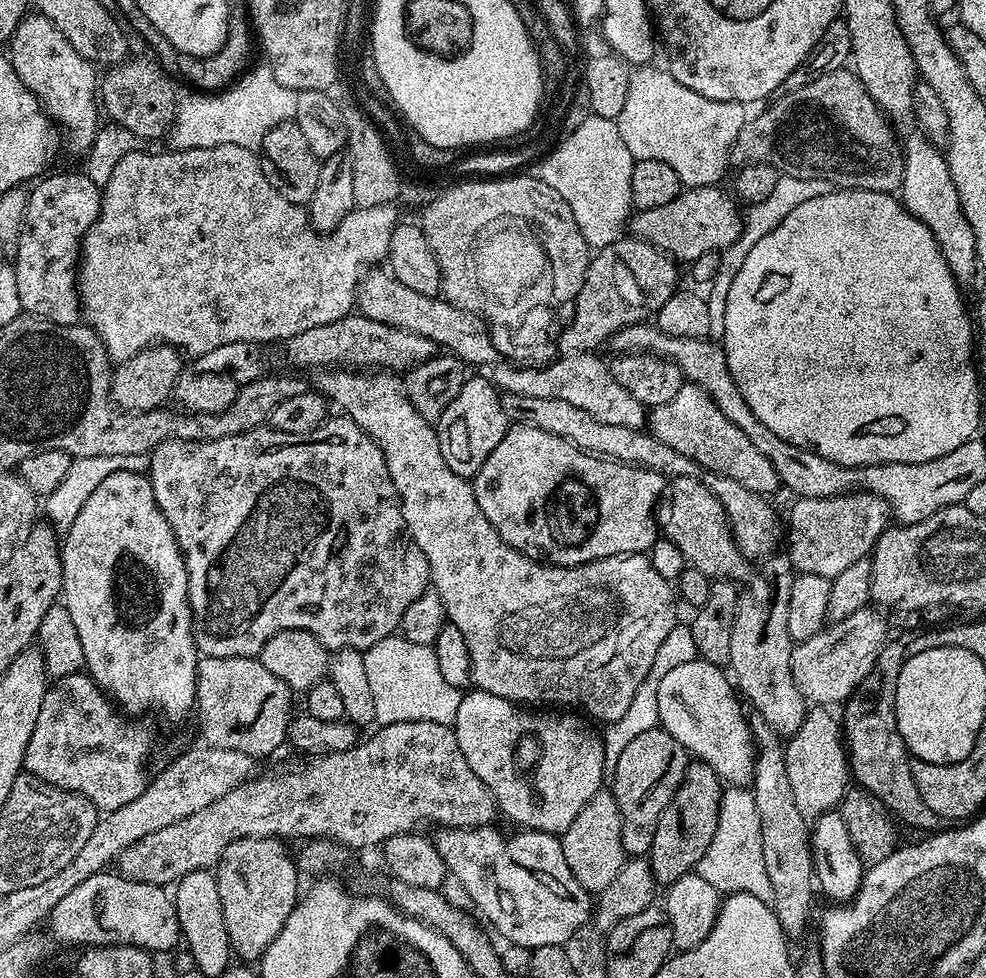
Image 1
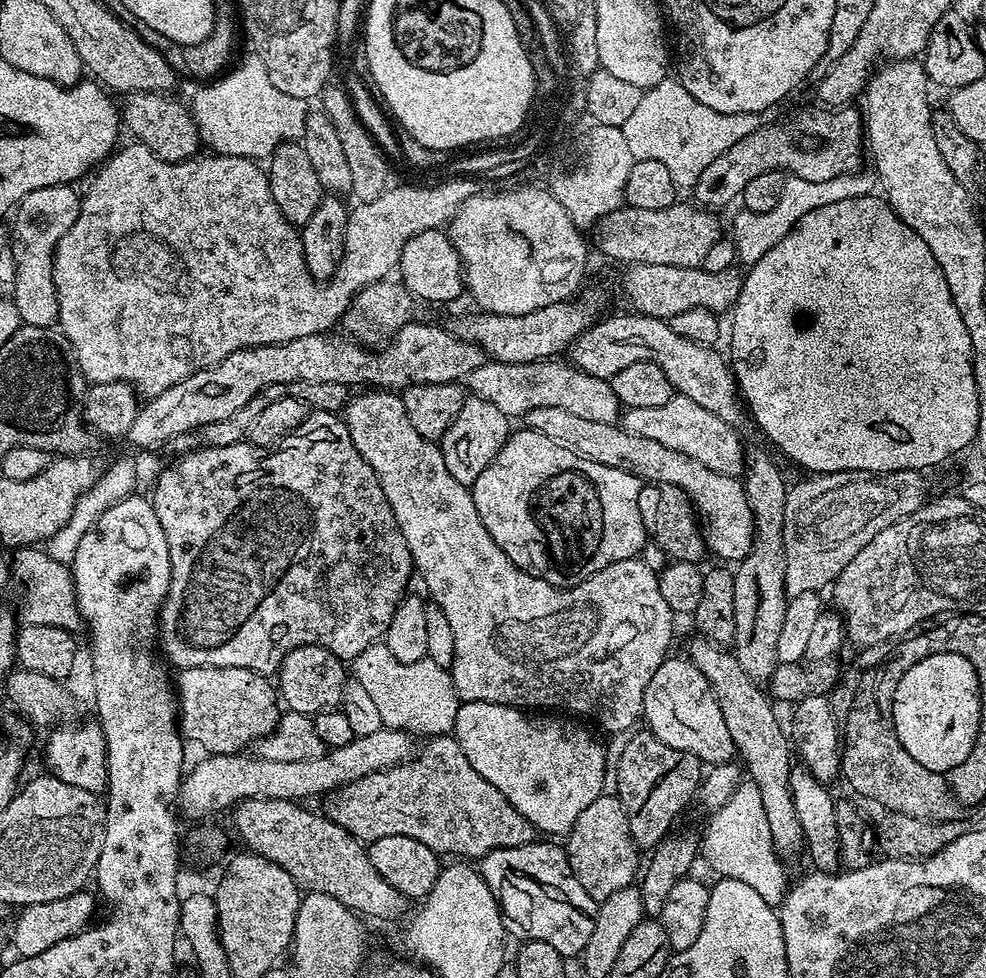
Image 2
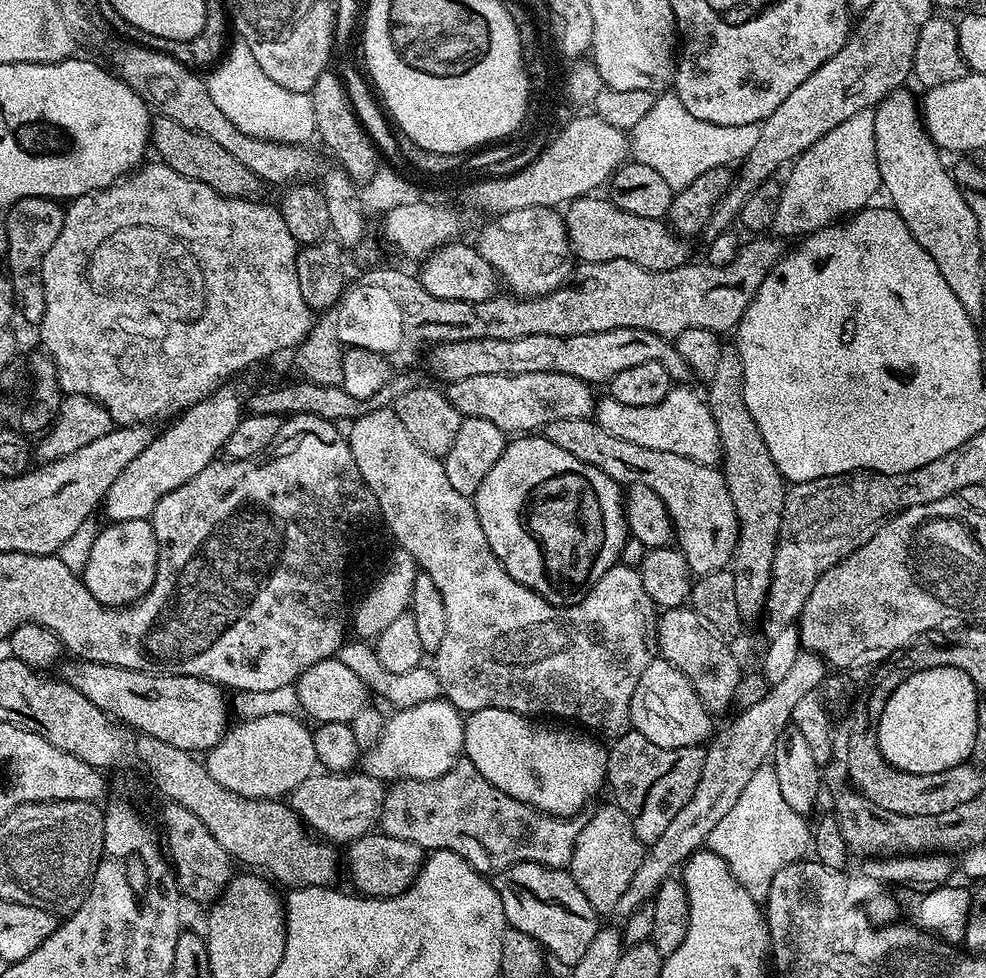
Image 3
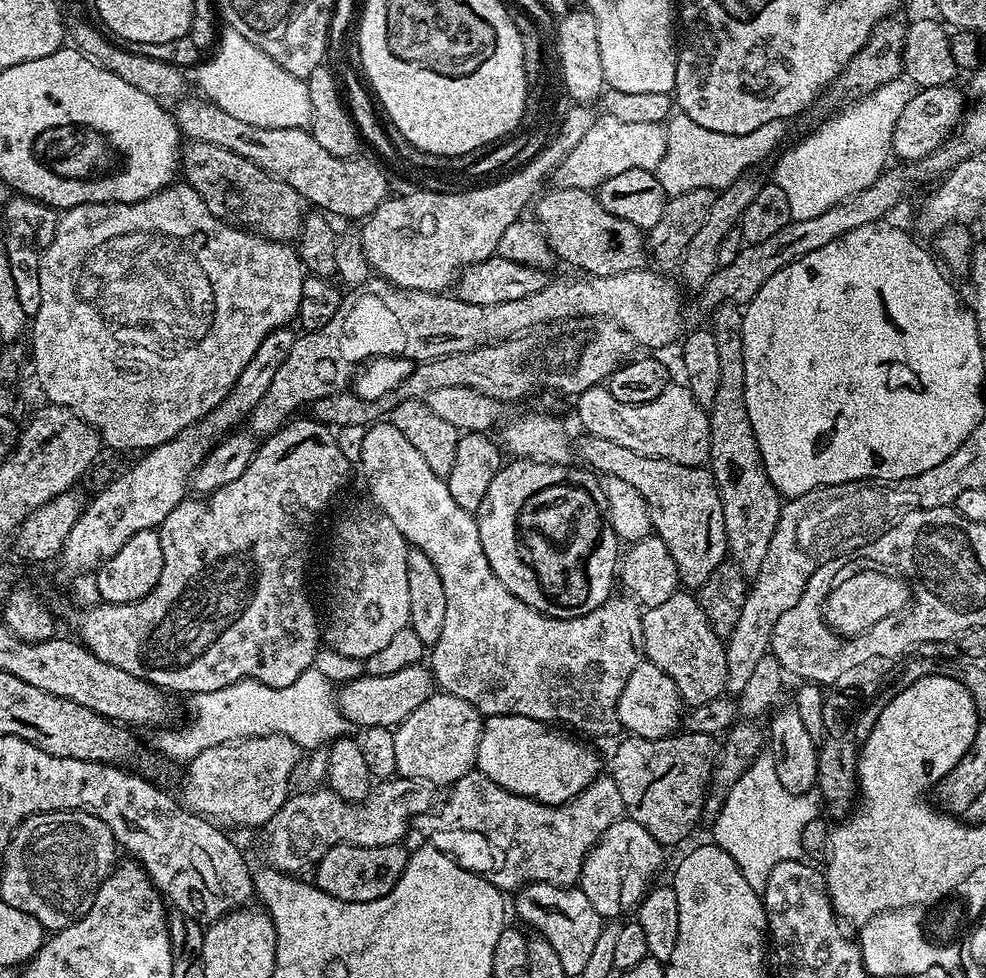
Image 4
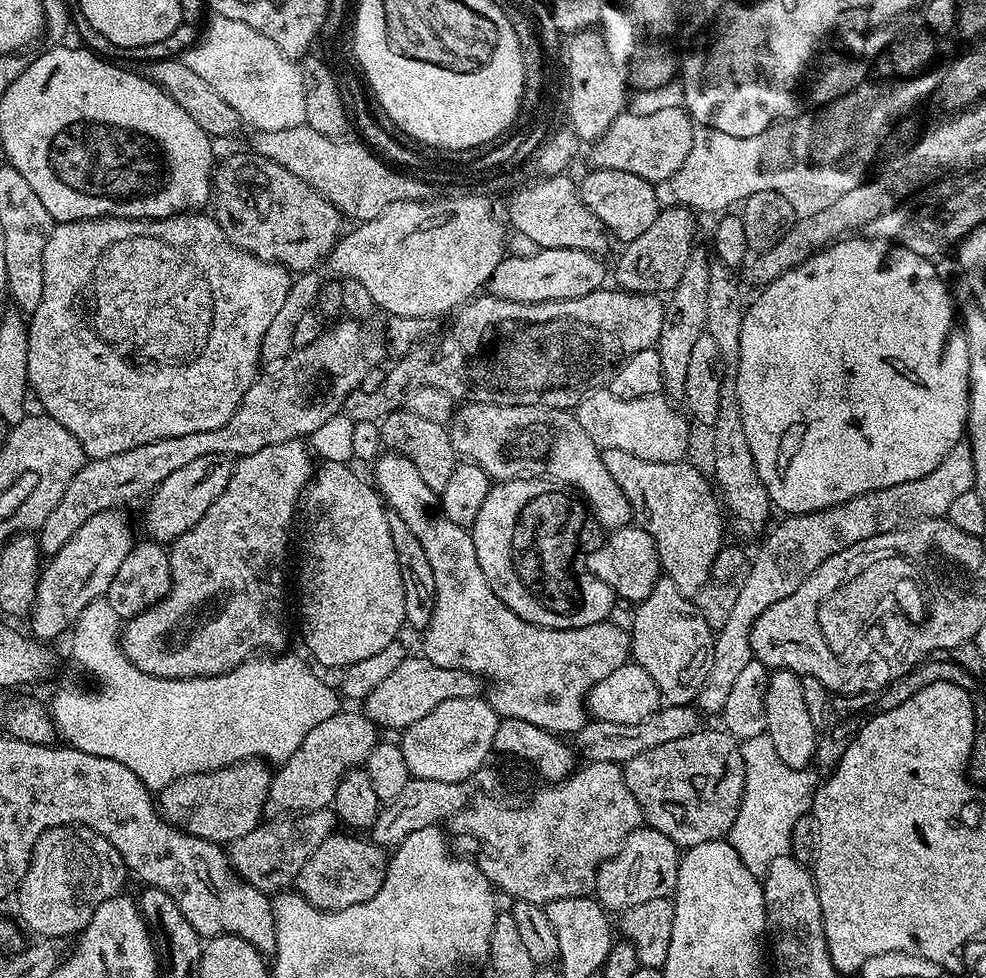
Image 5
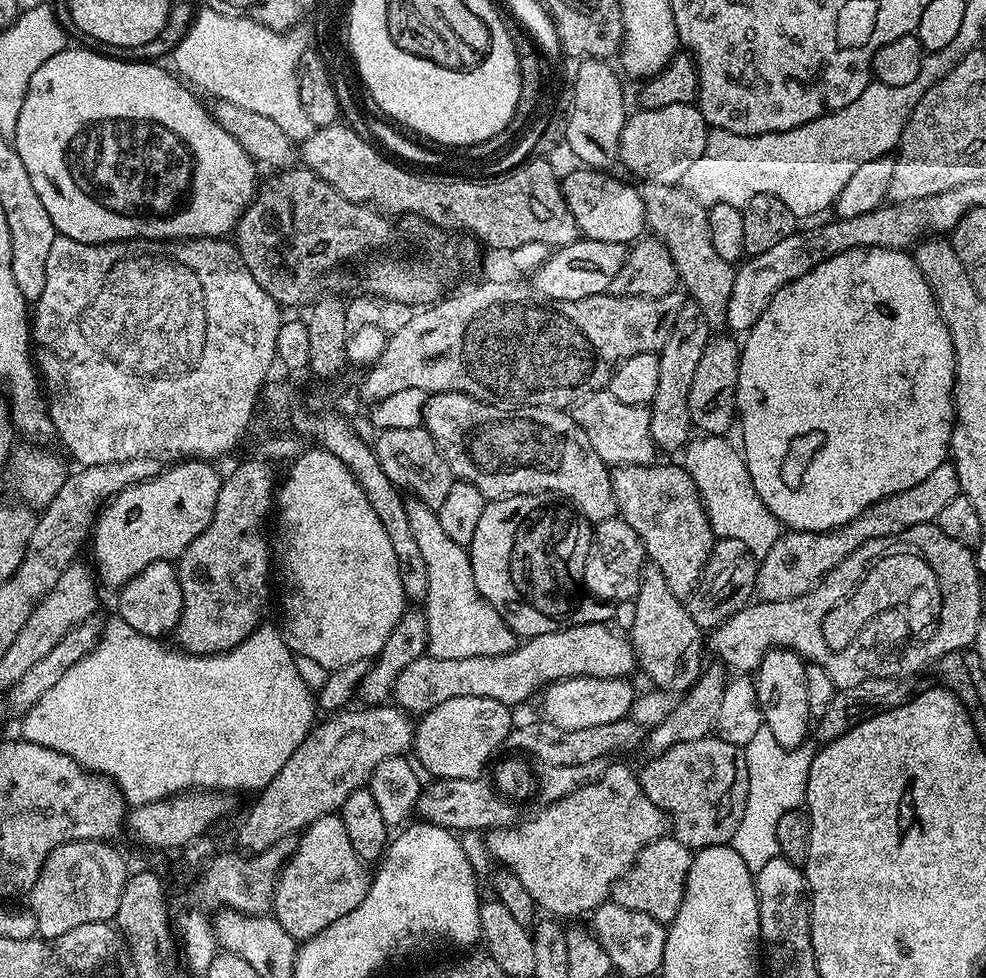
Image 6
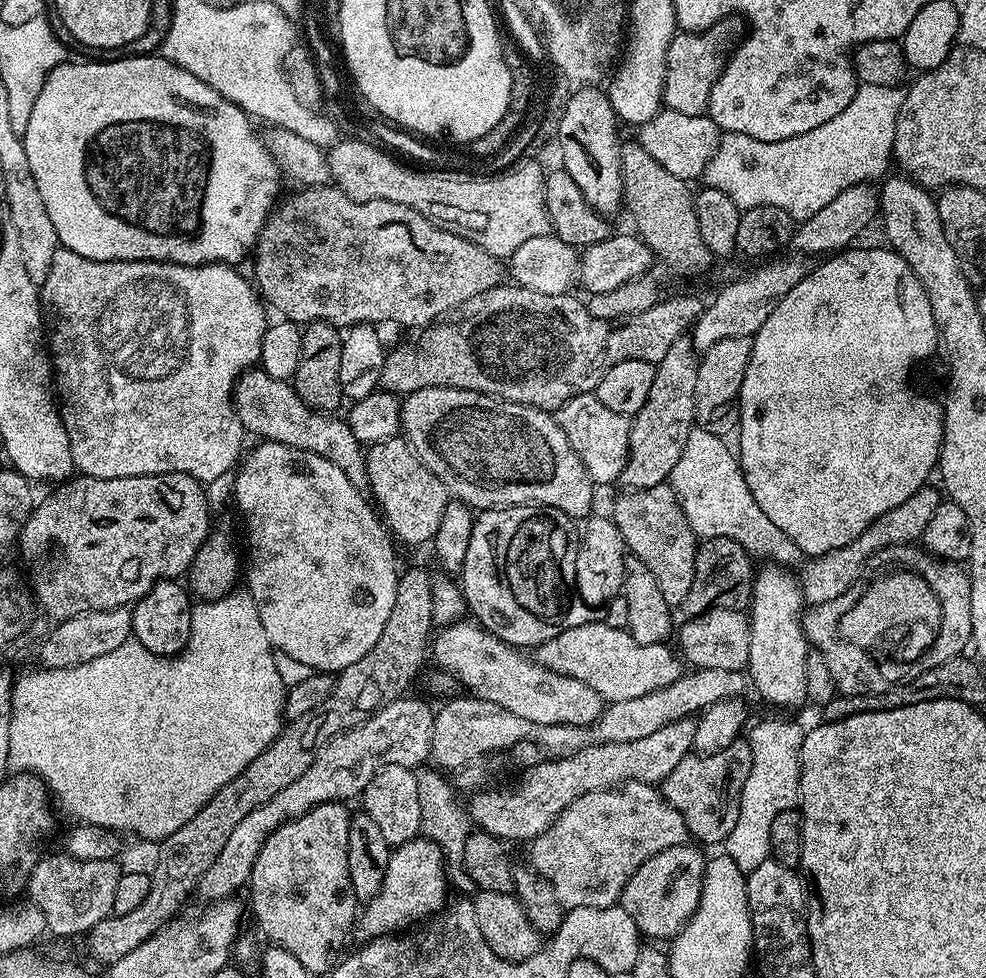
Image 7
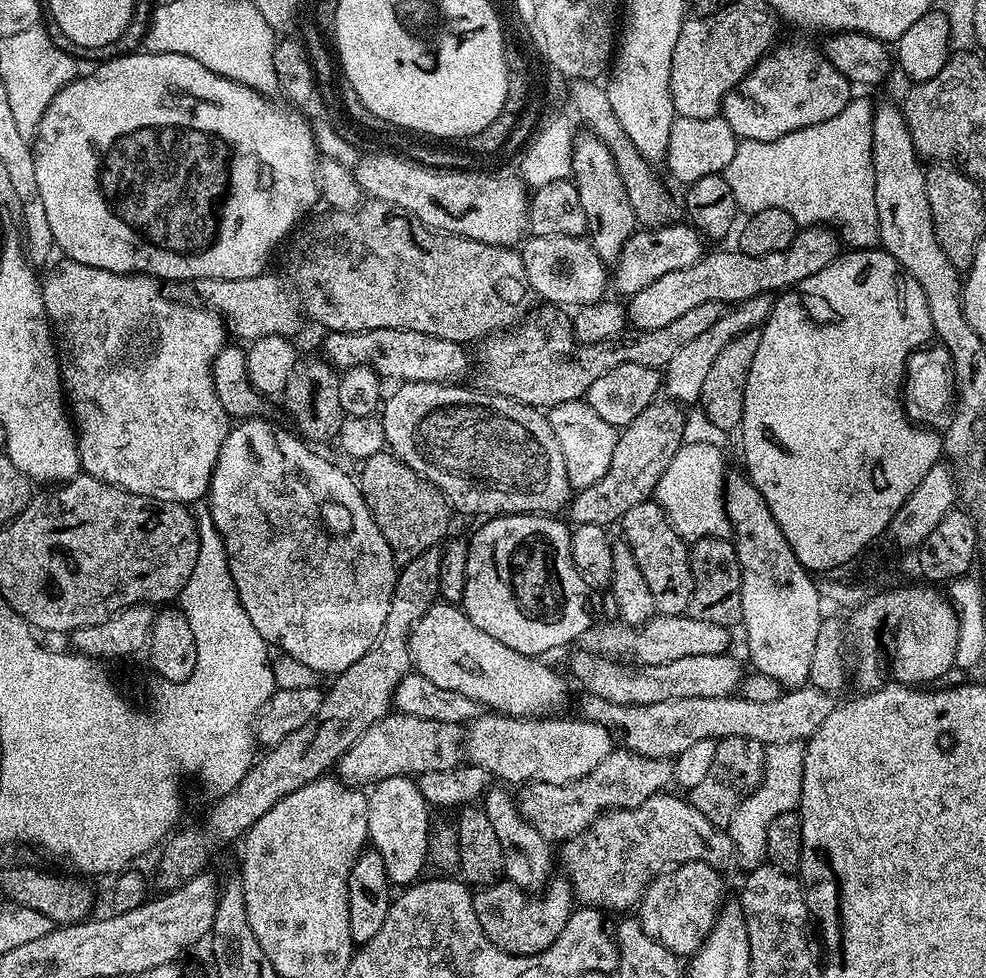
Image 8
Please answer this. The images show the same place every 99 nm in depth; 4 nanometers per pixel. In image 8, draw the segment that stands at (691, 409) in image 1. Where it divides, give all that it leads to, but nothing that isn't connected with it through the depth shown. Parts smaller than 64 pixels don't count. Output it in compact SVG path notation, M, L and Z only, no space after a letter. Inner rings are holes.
M584 398L556 404L547 409L546 415L550 430L554 430L554 438L558 438L570 486L574 490L594 486L594 482L598 482L598 478L602 478L602 474L610 470L610 458L614 458L618 429L610 426L610 422L602 422L602 418L594 414Z

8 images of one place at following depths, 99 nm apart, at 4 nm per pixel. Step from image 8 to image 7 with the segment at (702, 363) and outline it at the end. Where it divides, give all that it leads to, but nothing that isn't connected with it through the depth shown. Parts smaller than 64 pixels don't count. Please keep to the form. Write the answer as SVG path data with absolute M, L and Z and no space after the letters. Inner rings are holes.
M796 254L793 257L793 260L776 258L771 262L761 263L764 265L757 272L730 281L712 301L709 299L703 314L696 319L690 329L693 345L697 349L705 350L714 346L714 342L722 342L722 338L755 336L762 322L770 318L772 307L777 300L790 294L790 290L794 290L794 286L798 286L798 282L802 282L804 275L810 271L809 261L803 255Z

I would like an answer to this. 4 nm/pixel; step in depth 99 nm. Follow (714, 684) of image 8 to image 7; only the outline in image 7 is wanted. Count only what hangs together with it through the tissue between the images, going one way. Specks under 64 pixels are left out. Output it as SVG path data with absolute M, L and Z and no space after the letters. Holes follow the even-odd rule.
M593 622L562 630L562 634L542 642L534 650L534 659L536 663L546 666L546 670L586 682L586 686L598 690L605 702L613 704L627 702L629 698L642 698L644 694L650 694L662 686L670 686L679 679L682 675L681 657L668 647L667 643L643 644L623 627Z

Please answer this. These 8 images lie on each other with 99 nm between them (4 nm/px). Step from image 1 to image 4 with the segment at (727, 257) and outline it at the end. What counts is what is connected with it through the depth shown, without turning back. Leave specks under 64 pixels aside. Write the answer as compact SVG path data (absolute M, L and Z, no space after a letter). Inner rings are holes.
M907 78L886 82L886 86L845 103L841 112L834 113L825 124L818 125L809 136L802 137L793 148L788 148L781 154L780 161L776 164L774 182L782 186L782 191L790 202L793 220L818 218L818 214L826 214L830 206L838 206L846 198L866 190L866 186L870 186L886 171L890 164L889 144L891 135L894 134L894 122L898 122L898 114L902 114L906 102L910 102L913 91L914 85Z

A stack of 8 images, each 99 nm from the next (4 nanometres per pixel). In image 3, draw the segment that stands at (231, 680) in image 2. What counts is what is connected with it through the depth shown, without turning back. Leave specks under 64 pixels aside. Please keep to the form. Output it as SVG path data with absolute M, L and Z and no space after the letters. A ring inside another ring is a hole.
M75 658L66 660L59 665L59 679L74 686L78 694L86 694L94 706L107 712L113 720L137 733L170 742L170 746L178 746L178 750L207 753L230 727L230 700L224 697L227 696L225 689L219 684L193 676L161 676L154 672L126 670L113 664Z

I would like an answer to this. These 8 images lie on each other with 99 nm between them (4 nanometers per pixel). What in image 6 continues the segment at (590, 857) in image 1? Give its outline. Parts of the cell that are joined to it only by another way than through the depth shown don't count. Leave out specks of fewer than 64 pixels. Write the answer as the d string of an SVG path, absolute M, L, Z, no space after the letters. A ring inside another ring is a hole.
M665 834L659 840L650 842L640 851L635 862L618 878L612 888L611 903L638 910L642 914L650 914L650 918L661 922L671 922L682 906L693 855L693 849L678 842L671 834Z

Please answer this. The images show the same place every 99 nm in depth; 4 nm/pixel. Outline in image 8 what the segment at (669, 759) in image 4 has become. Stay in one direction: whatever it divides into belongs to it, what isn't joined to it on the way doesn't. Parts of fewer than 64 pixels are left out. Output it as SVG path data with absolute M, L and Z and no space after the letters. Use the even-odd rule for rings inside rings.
M723 737L716 745L716 757L710 766L710 774L706 774L706 778L690 790L691 804L702 810L712 824L726 826L730 818L734 818L734 810L738 810L741 802L759 786L764 773L764 750L765 745L754 738Z

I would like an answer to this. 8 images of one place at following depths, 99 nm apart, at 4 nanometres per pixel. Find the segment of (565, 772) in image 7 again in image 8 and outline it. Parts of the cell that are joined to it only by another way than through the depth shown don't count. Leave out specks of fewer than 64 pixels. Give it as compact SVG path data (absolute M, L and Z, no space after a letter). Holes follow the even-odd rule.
M614 750L590 774L569 784L529 782L519 789L520 812L542 838L563 842L582 834L603 812L613 808L636 808L646 798L663 792L673 783L671 759L655 760L631 750Z

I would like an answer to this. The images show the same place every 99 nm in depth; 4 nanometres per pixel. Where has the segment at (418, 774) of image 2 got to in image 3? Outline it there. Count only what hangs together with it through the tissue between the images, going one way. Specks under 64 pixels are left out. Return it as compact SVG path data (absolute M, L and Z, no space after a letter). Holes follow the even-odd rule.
M461 758L450 771L433 780L401 780L393 783L384 794L382 830L388 836L414 842L425 850L455 849L460 839L468 840L470 847L480 847L492 859L493 869L496 870L522 862L567 869L574 854L574 842L578 842L578 834L582 834L584 822L585 817L580 814L549 816L547 812L539 812L526 802L518 802L518 798L510 798L510 794L498 790L498 786L486 782L486 778L478 774L476 767L467 758Z

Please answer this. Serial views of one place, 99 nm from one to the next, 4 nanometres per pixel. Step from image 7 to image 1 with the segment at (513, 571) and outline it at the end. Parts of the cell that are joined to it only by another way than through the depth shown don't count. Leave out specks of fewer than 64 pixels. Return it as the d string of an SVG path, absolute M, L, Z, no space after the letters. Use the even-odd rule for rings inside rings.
M512 426L502 438L502 442L498 442L498 446L494 446L490 458L486 458L486 462L482 462L482 466L471 481L471 486L482 514L492 523L494 530L498 530L500 538L511 548L532 560L539 560L545 564L557 564L559 568L573 568L579 564L611 556L625 556L631 552L647 553L658 539L656 509L660 502L660 495L664 492L665 483L665 477L654 471L653 468L638 468L634 464L622 464L619 460L606 460L602 456L594 456L590 452L584 452L581 448L575 448L570 442L566 442L546 430Z

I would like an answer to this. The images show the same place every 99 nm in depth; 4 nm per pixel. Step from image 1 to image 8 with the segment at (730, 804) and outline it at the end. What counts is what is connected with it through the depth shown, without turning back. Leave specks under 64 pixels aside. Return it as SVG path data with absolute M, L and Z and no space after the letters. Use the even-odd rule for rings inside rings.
M797 741L769 744L764 750L764 773L759 786L751 792L734 810L734 818L726 825L728 837L744 870L760 867L768 859L766 854L766 829L770 822L783 812L799 809L802 794L802 766L804 765L804 744Z

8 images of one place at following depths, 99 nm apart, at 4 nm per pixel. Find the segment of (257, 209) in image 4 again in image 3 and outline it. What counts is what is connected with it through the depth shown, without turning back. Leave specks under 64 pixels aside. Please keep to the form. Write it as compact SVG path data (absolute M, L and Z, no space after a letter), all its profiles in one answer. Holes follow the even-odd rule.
M157 115L151 121L150 144L154 152L156 148L157 154L160 155L157 157L166 166L170 166L170 170L178 170L178 174L182 174L186 178L206 182L206 186L218 190L218 194L223 196L252 198L257 195L256 191L262 188L261 180L253 172L246 170L246 166L242 166L242 162L238 162L238 158L234 158L234 154L230 154L224 147L218 146L218 142L210 142L210 138L206 138L202 134L194 134L190 130L186 130L186 126L165 116Z

